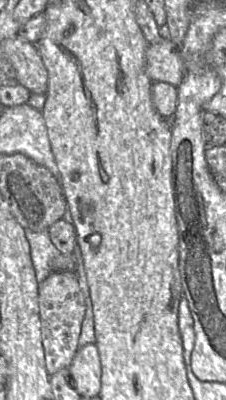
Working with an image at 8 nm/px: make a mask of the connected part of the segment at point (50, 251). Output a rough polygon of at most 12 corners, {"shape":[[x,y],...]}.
{"shape":[[49,230],[25,231],[37,282],[61,253]]}

